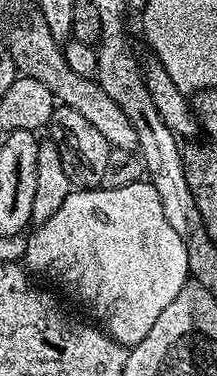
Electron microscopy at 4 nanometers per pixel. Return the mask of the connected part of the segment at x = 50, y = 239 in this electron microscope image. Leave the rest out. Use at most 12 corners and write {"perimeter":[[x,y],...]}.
{"perimeter":[[154,185],[69,191],[22,263],[131,349],[188,286]]}

